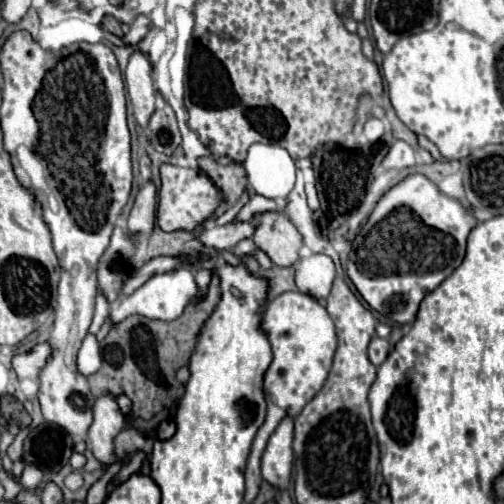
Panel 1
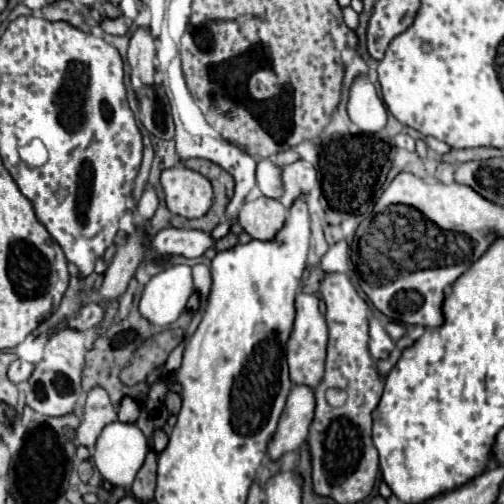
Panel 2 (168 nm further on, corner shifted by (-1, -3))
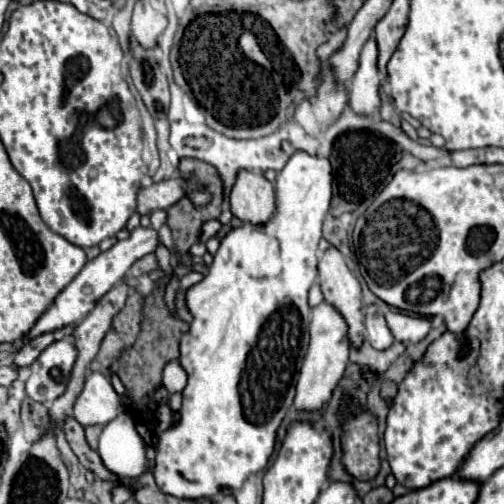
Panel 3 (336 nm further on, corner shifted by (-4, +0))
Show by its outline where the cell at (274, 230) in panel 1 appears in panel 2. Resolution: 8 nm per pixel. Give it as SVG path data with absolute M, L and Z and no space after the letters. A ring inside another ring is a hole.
M265 196L243 204L239 210L239 224L255 240L273 240L273 236L277 236L277 232L285 226L285 220L287 210L283 204Z

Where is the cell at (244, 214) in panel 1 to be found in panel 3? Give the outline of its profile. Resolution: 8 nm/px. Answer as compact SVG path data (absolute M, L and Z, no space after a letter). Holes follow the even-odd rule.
M212 219L212 221L206 221L204 225L202 225L202 235L200 235L200 241L208 241L210 237L214 237L216 233L218 233L218 229L220 229L222 225L220 225L220 221L218 219Z

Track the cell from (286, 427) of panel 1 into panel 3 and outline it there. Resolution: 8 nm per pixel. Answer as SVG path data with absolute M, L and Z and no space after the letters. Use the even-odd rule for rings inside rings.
M322 301L320 305L316 305L312 309L310 347L306 351L298 387L296 387L296 399L294 399L296 409L308 409L308 411L320 409L332 397L332 391L336 389L338 381L344 375L344 369L348 363L348 353L350 353L350 341L348 341L346 321L334 305L328 305L326 301Z

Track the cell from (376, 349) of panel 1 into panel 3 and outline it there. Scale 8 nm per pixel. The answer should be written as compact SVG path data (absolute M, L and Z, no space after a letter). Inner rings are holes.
M368 305L364 309L364 327L366 327L366 339L370 341L372 347L388 349L392 345L394 337L386 325L382 311L376 305Z

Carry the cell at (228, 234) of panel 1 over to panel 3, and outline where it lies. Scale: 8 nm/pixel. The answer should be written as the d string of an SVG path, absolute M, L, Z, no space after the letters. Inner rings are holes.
M138 227L138 229L132 231L132 235L128 239L118 241L112 249L108 249L108 251L100 253L96 259L88 261L86 267L72 279L72 283L66 289L62 289L58 293L58 297L54 299L54 303L40 315L40 319L36 321L36 325L22 339L30 341L30 339L34 339L34 337L38 337L42 333L58 331L58 329L68 327L68 325L78 325L94 309L96 301L100 297L104 297L116 283L120 283L120 279L128 273L128 269L132 267L132 263L138 261L140 257L148 255L148 253L154 253L154 249L158 247L158 243L160 241L158 241L156 229L152 229L152 227L148 227L148 229Z

